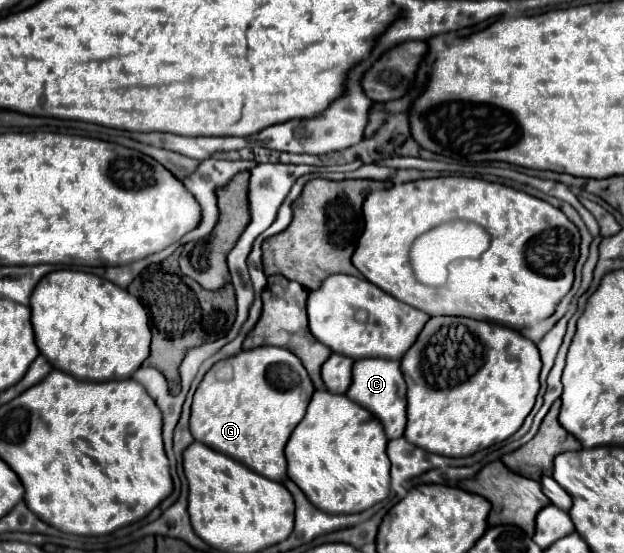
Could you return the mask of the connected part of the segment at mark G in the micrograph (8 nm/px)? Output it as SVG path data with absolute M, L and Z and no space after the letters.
M256 347L250 351L242 351L234 357L218 361L202 379L194 393L192 415L190 415L190 431L196 441L244 463L248 469L272 479L286 481L286 455L284 447L296 429L296 425L306 415L308 403L312 399L314 385L298 357L288 349L280 347Z

